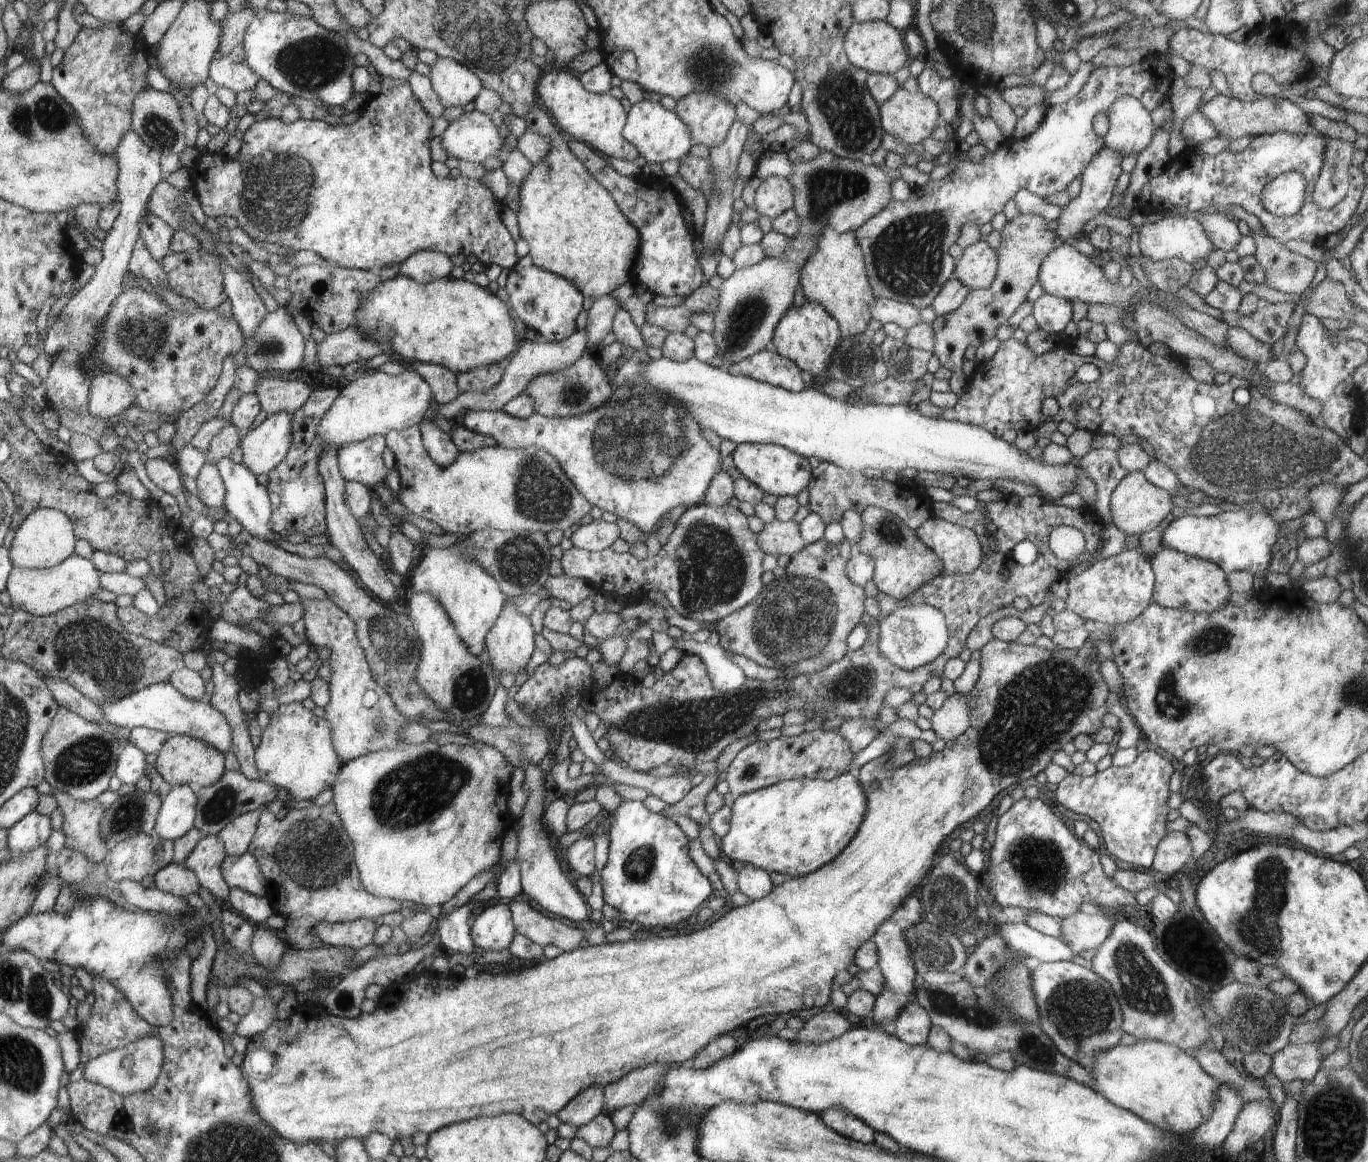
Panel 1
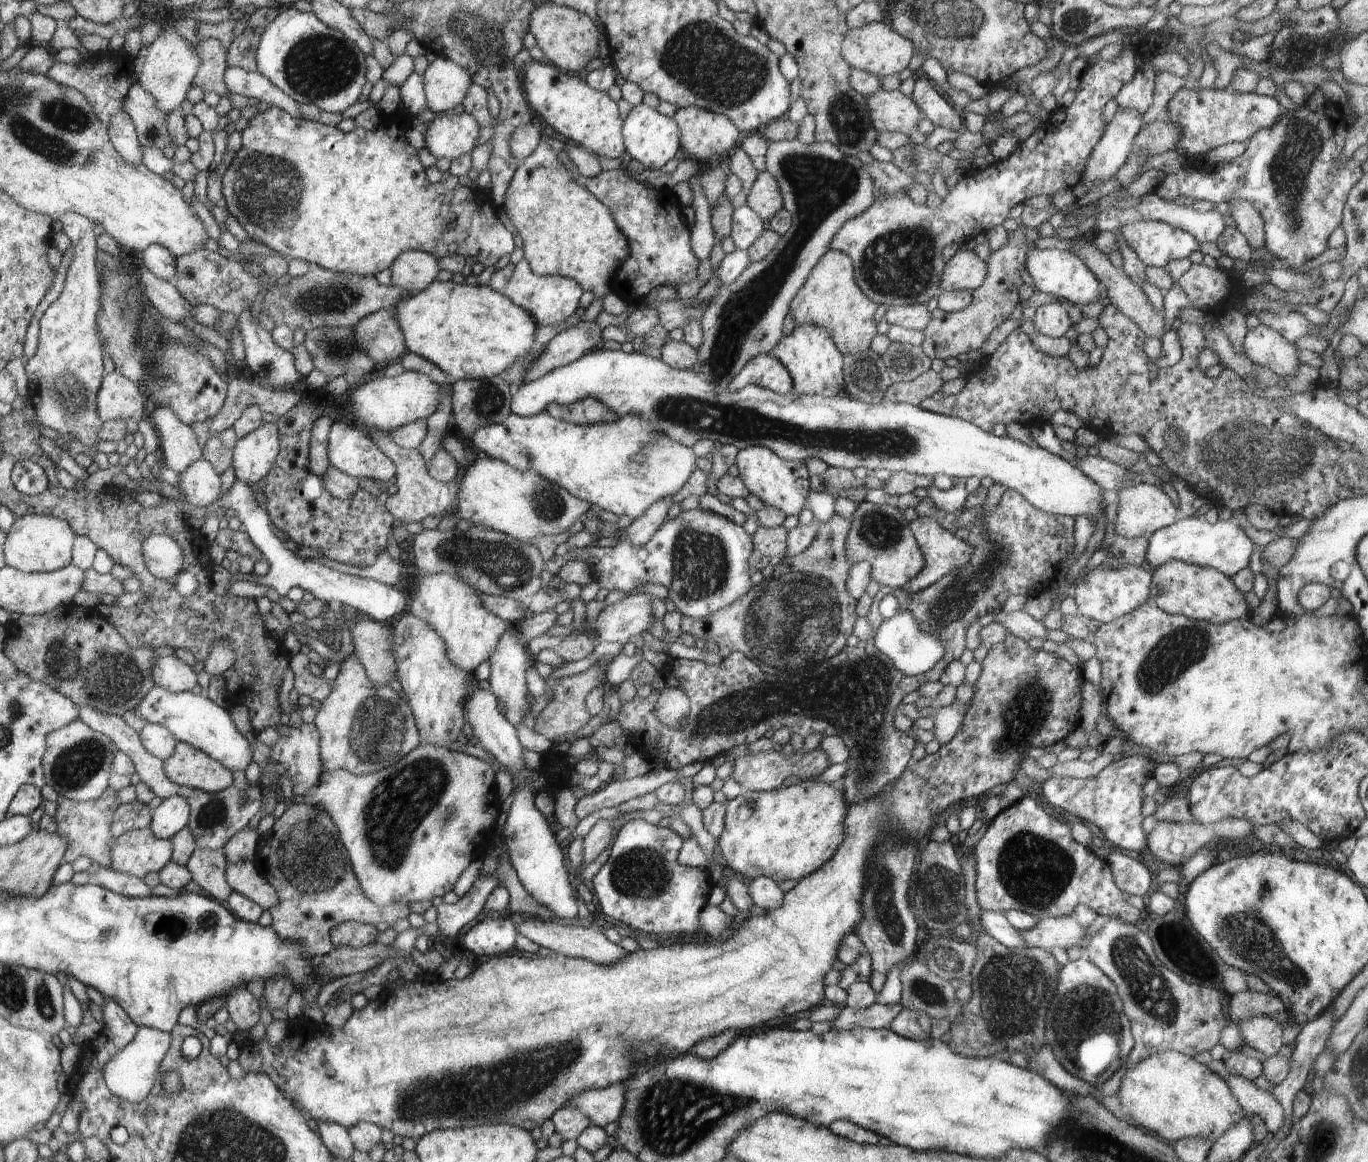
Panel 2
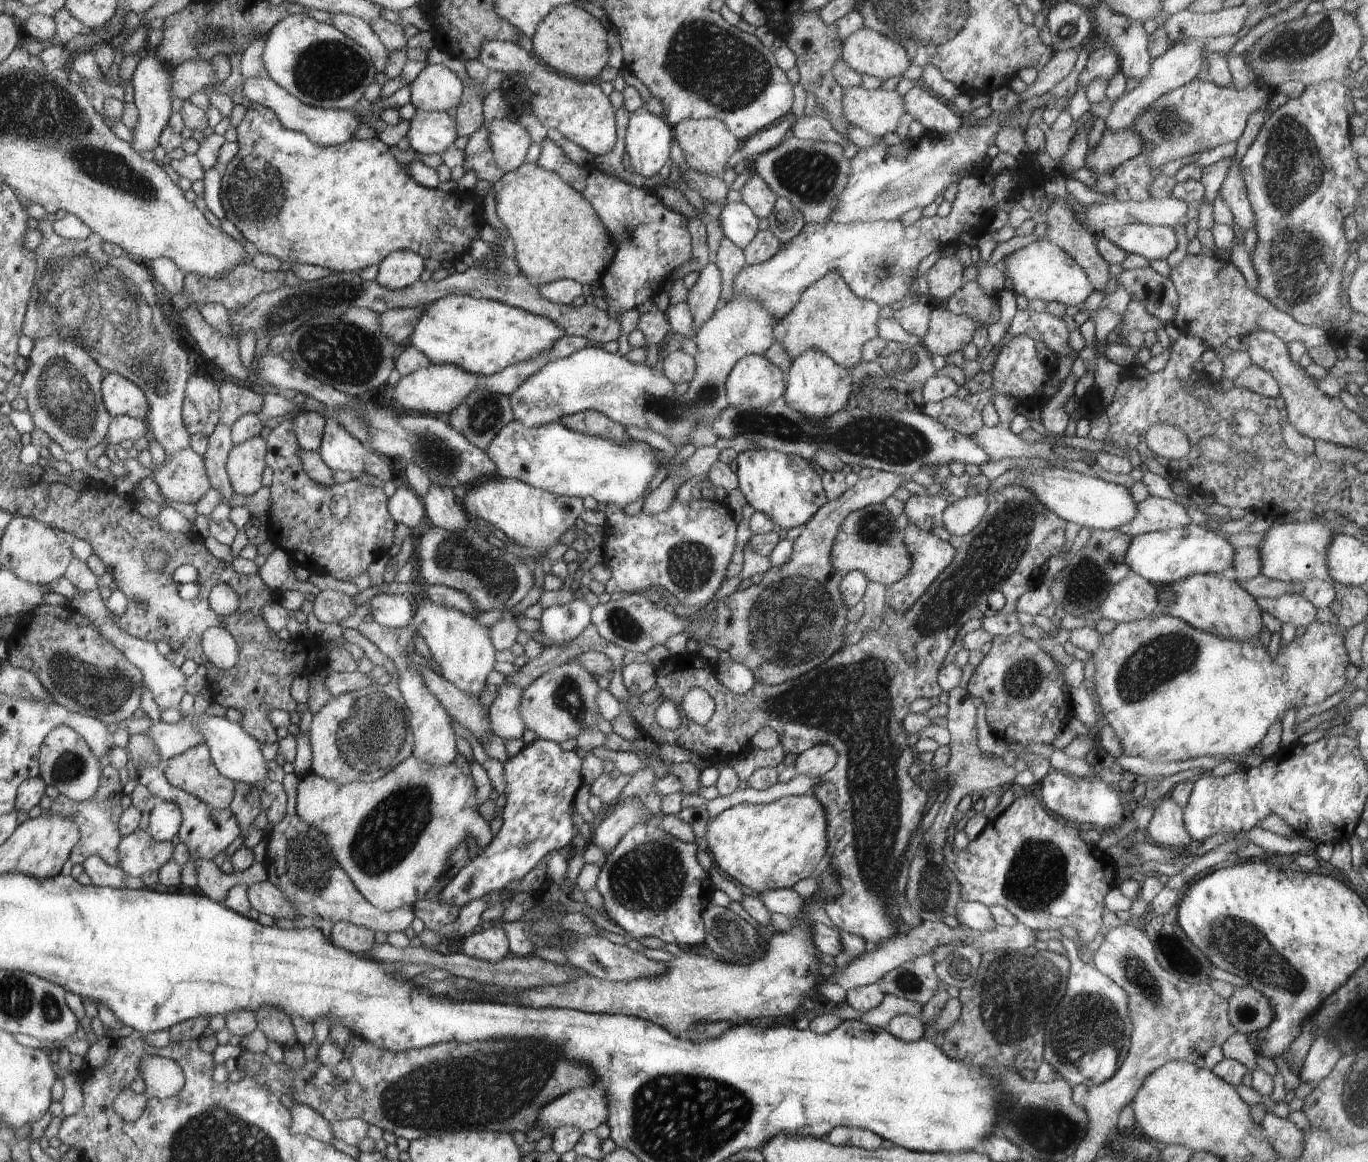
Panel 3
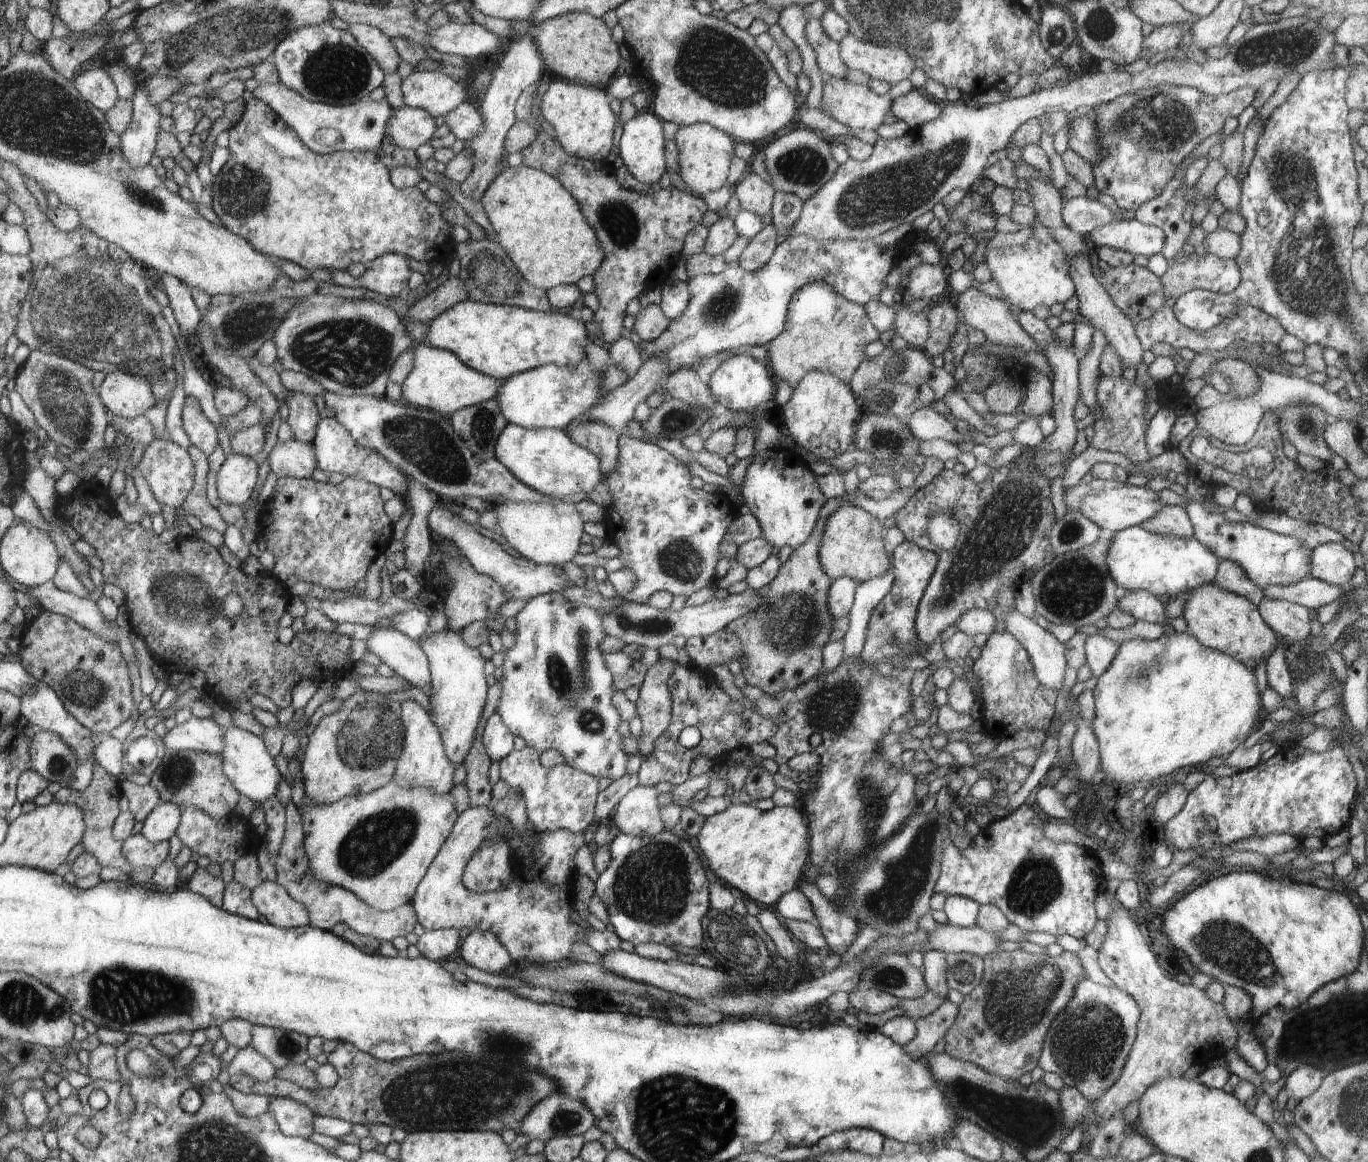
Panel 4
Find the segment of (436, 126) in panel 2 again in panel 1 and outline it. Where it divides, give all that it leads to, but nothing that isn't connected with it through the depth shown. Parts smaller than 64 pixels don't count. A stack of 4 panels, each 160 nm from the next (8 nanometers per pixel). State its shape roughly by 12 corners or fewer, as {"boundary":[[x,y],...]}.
{"boundary":[[474,110],[441,136],[448,156],[483,163],[504,139],[489,115]]}

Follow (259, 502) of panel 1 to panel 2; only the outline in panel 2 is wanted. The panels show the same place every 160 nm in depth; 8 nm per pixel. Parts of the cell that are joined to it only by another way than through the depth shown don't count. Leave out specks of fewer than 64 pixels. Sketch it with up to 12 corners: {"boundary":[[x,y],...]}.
{"boundary":[[236,481],[217,500],[270,564],[258,580],[293,586],[381,623],[406,608],[401,590],[340,573],[288,550],[257,487]]}

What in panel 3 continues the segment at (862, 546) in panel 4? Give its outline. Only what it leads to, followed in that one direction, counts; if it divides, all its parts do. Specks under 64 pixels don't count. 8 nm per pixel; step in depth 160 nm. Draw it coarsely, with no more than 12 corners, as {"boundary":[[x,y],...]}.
{"boundary":[[883,504],[847,514],[832,566],[886,587],[912,559]]}

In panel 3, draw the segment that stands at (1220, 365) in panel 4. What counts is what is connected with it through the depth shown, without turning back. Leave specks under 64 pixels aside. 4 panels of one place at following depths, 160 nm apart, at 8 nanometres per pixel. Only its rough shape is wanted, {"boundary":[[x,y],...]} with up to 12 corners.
{"boundary":[[1256,365],[1231,385],[1273,399],[1281,394],[1276,378]]}

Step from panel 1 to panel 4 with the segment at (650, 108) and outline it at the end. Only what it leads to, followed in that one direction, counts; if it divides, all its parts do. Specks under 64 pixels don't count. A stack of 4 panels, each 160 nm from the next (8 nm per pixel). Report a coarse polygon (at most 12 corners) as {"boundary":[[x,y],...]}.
{"boundary":[[652,110],[624,125],[618,154],[643,184],[666,171],[662,122]]}

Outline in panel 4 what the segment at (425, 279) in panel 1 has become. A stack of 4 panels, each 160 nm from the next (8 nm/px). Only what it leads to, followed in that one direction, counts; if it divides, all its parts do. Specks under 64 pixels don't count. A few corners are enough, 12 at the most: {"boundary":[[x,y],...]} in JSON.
{"boundary":[[387,253],[366,266],[360,278],[346,269],[330,283],[364,288],[386,297],[409,290],[409,260]]}

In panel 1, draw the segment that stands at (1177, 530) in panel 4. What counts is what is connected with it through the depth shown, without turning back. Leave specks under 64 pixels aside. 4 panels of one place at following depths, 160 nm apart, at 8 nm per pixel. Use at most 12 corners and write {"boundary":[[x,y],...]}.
{"boundary":[[1140,471],[1111,494],[1113,523],[1140,536],[1175,505]]}

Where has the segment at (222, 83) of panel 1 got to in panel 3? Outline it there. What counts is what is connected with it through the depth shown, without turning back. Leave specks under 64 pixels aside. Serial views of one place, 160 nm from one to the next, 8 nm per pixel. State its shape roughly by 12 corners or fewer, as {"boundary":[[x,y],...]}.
{"boundary":[[270,78],[245,79],[246,102],[331,147],[366,121],[354,109],[304,104]]}

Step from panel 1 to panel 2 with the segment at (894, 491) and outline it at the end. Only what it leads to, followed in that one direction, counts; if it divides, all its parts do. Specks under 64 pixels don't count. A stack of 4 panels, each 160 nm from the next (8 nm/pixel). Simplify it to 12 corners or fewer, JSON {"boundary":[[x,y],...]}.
{"boundary":[[829,467],[812,477],[812,489],[834,498],[864,501],[868,489],[852,469]]}

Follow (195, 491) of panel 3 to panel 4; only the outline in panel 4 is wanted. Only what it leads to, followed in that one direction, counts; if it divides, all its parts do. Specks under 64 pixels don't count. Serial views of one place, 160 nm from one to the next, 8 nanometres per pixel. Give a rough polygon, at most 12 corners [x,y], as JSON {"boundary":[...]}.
{"boundary":[[155,439],[138,464],[161,506],[181,509],[196,482],[185,447]]}

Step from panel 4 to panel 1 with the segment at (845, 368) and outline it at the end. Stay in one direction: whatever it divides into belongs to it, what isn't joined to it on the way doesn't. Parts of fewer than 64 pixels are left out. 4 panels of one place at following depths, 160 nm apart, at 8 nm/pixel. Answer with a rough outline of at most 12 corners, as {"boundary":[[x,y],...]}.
{"boundary":[[826,227],[801,270],[847,339],[868,332],[875,302],[854,231]]}

